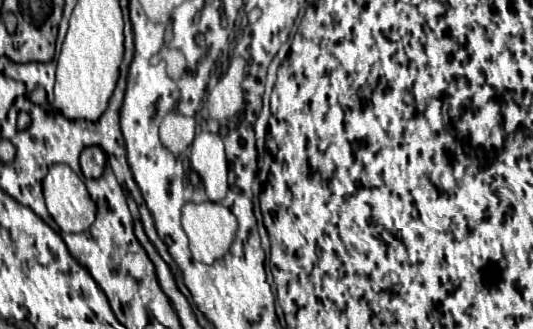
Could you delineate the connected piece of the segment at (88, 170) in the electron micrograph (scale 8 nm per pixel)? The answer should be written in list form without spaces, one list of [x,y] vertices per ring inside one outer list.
[[[85,147],[81,153],[81,169],[85,177],[101,177],[107,165],[107,155],[99,147]]]

